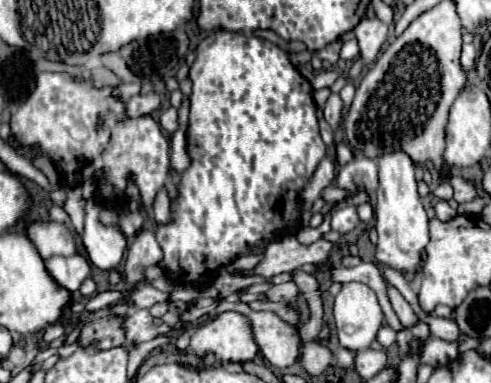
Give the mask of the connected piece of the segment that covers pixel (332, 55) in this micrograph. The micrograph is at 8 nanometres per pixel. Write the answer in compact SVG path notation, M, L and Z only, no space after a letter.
M337 40L337 42L333 42L329 46L324 49L315 51L316 55L322 60L326 60L335 64L339 60L339 54L343 43L341 40Z

